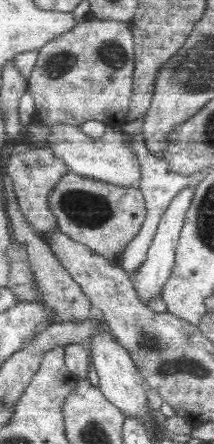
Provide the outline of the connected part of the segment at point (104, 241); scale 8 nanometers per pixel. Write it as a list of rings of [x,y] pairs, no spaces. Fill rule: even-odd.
[[[71,171],[51,189],[47,204],[57,218],[60,231],[93,253],[117,264],[117,259],[123,257],[125,247],[139,233],[146,217],[146,203],[139,188],[121,187]]]

